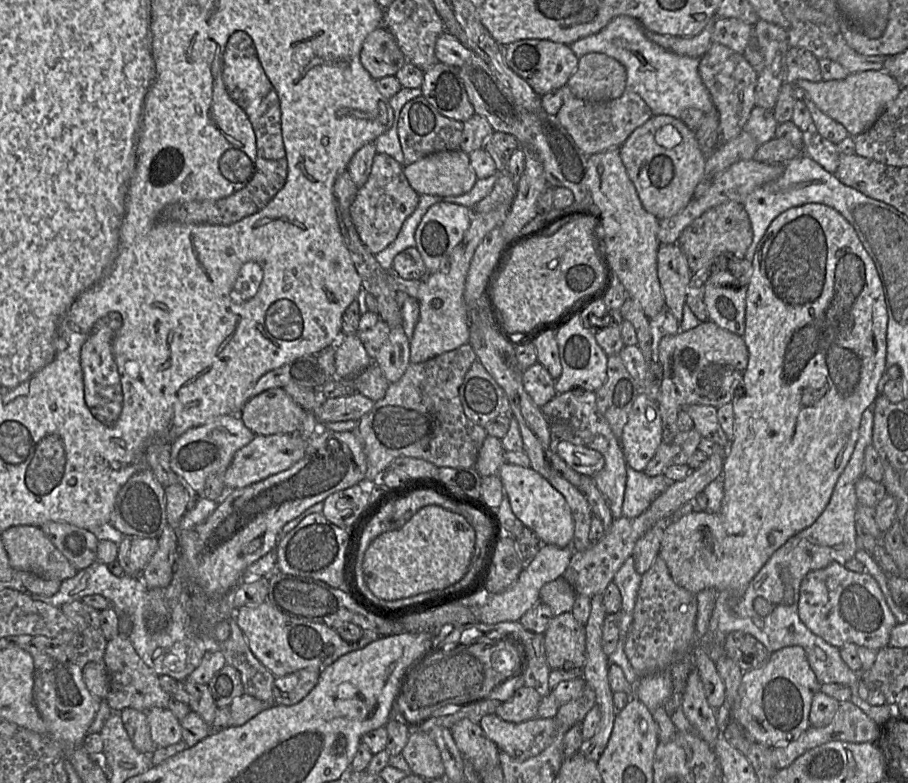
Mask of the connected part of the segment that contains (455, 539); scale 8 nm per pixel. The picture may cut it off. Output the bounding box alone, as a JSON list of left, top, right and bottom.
[362,505,475,601]

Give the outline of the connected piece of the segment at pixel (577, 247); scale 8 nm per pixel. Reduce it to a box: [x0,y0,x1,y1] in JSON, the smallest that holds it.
[493,215,608,331]

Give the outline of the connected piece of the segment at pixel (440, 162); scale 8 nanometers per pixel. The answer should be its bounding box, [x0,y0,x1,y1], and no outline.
[404,150,478,196]

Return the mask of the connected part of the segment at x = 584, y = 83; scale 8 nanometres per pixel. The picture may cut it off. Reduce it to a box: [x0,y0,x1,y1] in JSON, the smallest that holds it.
[567,52,627,102]

